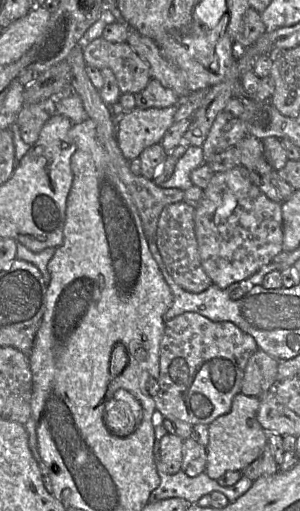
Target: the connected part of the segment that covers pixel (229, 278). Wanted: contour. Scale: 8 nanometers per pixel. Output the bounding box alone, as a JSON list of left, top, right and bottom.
[195,166,283,289]

